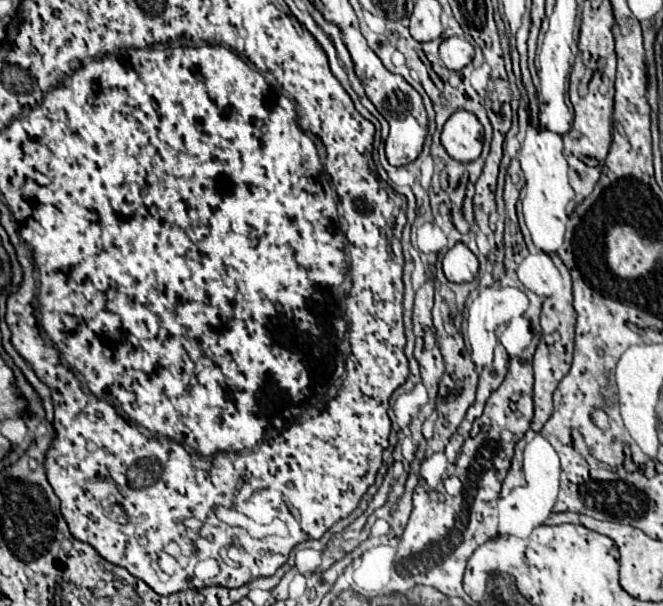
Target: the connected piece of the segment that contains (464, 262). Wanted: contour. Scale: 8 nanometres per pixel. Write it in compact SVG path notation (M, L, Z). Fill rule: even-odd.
M460 242L446 252L442 266L450 282L470 282L478 274L478 258L470 252L466 244Z

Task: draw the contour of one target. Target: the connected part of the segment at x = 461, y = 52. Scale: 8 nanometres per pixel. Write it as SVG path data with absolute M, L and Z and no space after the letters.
M450 36L450 38L444 38L440 44L440 58L446 64L446 68L462 70L472 62L474 48L468 40L460 36Z

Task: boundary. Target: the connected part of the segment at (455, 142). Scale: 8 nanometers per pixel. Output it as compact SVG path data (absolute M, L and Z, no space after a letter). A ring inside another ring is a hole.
M456 110L442 128L442 146L454 160L472 162L482 152L482 134L484 130L472 112Z

